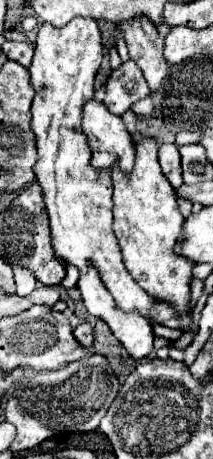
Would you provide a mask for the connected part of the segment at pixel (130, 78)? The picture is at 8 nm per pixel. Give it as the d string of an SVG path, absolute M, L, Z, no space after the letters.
M133 60L121 64L121 68L113 70L107 84L105 84L105 98L103 104L109 112L121 116L135 104L137 100L149 96L151 90L143 78L143 72L137 68Z

